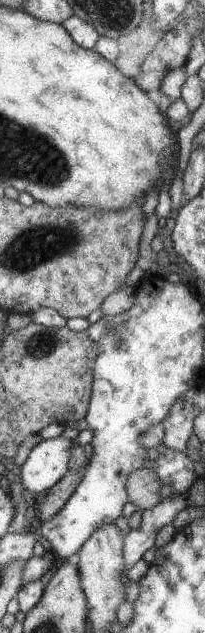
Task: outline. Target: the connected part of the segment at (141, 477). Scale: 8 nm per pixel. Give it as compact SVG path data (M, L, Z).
M144 467L133 470L128 474L125 482L128 502L140 510L148 510L163 499L159 494L161 486L153 469Z

